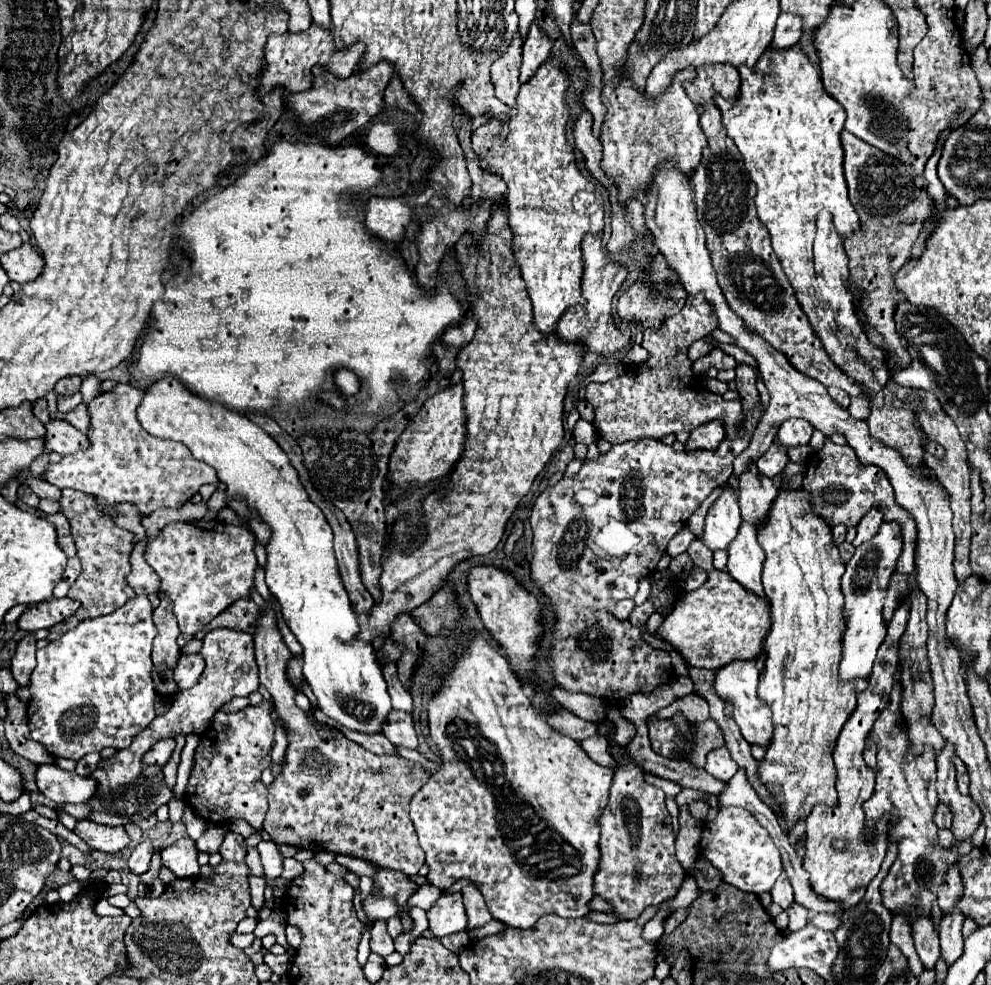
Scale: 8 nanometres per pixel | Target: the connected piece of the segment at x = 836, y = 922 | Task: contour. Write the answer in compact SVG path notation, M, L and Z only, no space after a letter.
M819 913L809 923L815 925L815 927L819 927L819 929L823 929L823 931L833 933L841 925L841 919L837 915L831 915L831 913Z

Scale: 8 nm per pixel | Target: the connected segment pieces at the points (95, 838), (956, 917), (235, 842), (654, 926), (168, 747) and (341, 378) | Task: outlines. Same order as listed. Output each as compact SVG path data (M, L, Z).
M77 821L75 833L93 849L103 853L119 853L131 843L129 835L125 833L125 827L105 827L89 821Z
M953 905L949 913L943 913L939 923L939 937L941 937L941 957L947 961L947 965L955 963L963 953L963 913L959 905Z
M227 833L225 839L223 839L223 843L221 843L219 853L227 861L243 861L245 855L247 855L245 839L239 833Z
M659 909L655 917L643 927L643 937L647 937L647 941L657 941L663 935L663 923L669 915L673 915L671 909Z
M159 741L159 745L155 745L155 749L151 749L151 753L147 753L147 763L155 763L155 765L165 765L171 757L171 751L175 747L175 741Z
M337 369L335 373L333 373L333 377L335 377L335 385L337 385L337 389L345 395L345 397L351 397L351 395L357 395L359 393L359 379L357 379L357 375L351 371L351 369Z

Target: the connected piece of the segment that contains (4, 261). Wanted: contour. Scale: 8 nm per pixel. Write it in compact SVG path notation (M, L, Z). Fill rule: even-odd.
M23 243L15 251L7 251L1 255L1 267L9 275L11 281L17 283L29 283L37 279L45 267L43 257L33 249L31 243Z

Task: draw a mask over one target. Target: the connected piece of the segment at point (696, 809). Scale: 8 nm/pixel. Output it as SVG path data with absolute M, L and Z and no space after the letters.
M693 801L693 803L689 803L689 813L695 819L705 819L709 813L709 805L705 801Z

